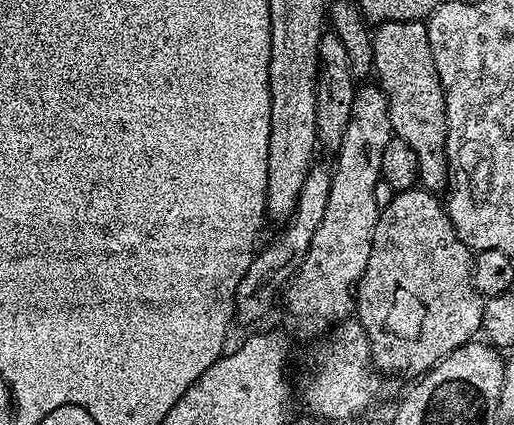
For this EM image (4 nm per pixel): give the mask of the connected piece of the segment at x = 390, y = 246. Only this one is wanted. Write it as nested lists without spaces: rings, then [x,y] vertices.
[[[416,186],[404,192],[395,192],[389,206],[385,206],[379,213],[379,221],[373,230],[373,246],[369,250],[369,262],[365,266],[363,276],[357,285],[357,319],[365,330],[365,334],[371,343],[371,359],[380,373],[392,372],[395,376],[422,377],[434,364],[441,362],[453,350],[457,350],[463,344],[470,344],[480,335],[483,326],[483,301],[485,297],[475,289],[475,283],[471,280],[472,249],[461,242],[453,222],[447,216],[444,201],[436,193],[427,191],[422,186]]]

